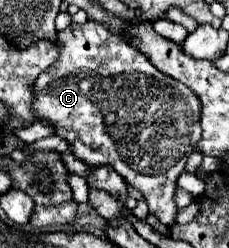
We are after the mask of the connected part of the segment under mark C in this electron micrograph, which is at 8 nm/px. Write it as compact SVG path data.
M86 22L82 26L72 24L56 32L56 46L60 50L58 62L48 66L34 82L34 116L36 120L56 126L56 134L62 138L78 138L82 144L70 144L72 154L86 162L90 168L112 166L128 186L140 190L148 202L150 214L162 224L170 226L176 220L174 190L176 178L186 166L188 156L196 150L202 128L200 128L200 100L182 82L160 74L150 60L134 46L124 42L120 34L110 32L98 22Z

